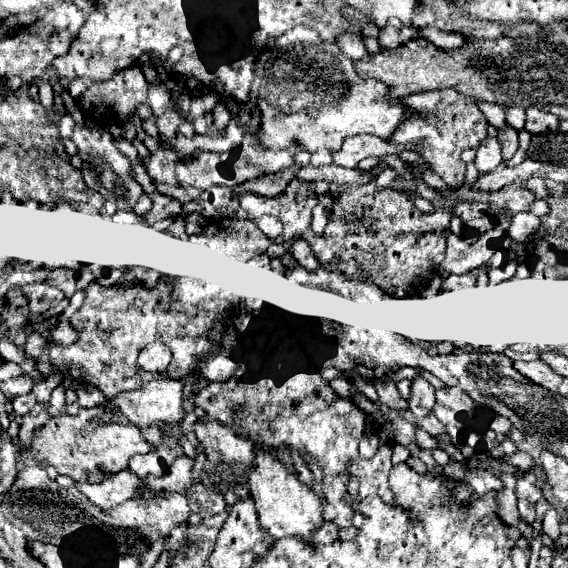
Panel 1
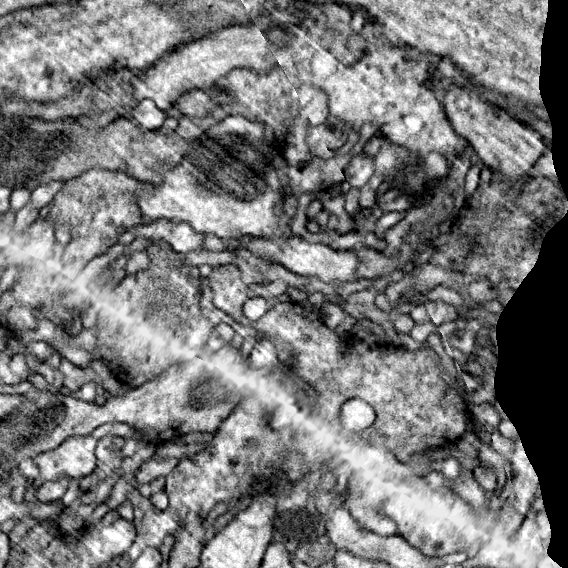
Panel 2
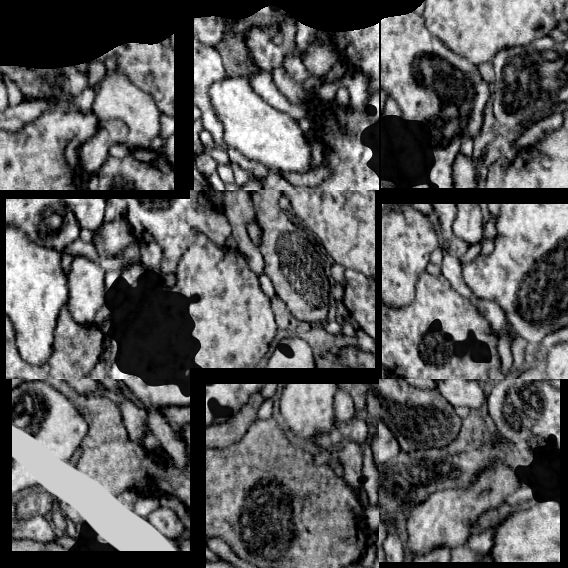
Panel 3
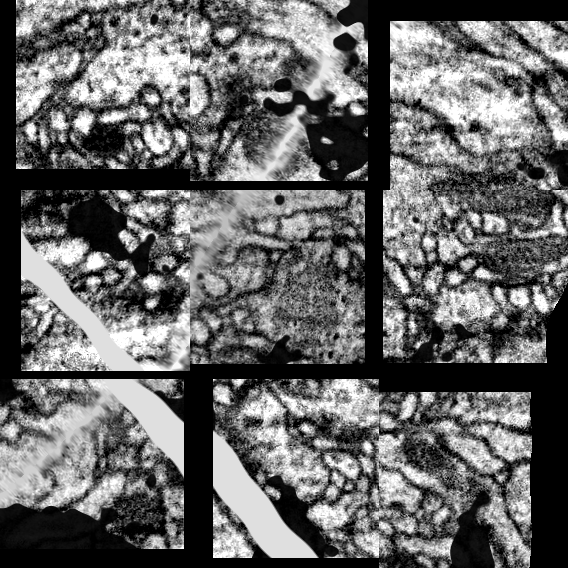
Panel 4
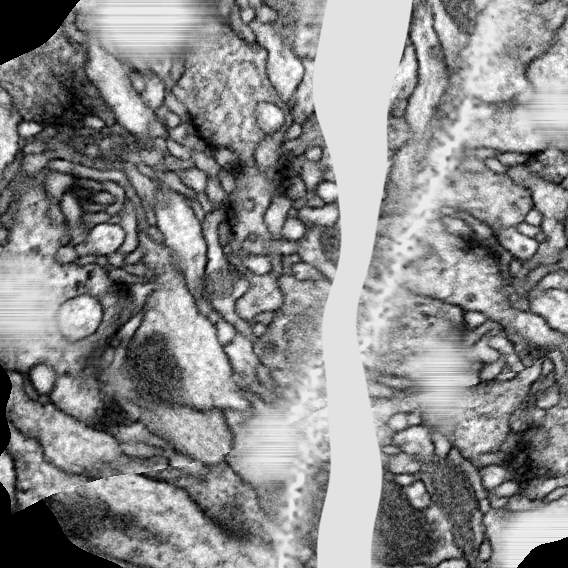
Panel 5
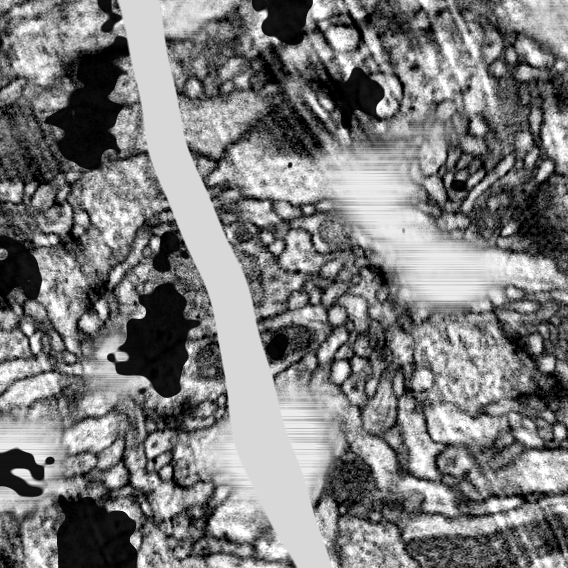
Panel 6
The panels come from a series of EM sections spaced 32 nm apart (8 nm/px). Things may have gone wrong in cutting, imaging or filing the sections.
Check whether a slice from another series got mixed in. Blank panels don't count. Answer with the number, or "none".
3

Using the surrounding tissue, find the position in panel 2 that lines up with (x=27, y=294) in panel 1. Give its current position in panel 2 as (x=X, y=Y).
(x=474, y=331)

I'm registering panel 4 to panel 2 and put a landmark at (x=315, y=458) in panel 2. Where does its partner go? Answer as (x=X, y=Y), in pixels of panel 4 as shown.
(x=133, y=444)

